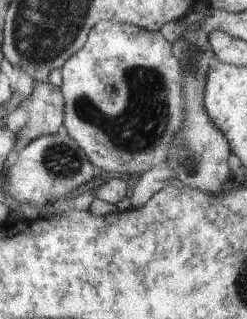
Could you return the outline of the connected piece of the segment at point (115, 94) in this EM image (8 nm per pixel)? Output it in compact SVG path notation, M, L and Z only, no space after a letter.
M101 20L87 34L82 48L58 70L62 79L59 89L64 100L61 131L75 139L94 166L109 174L138 174L165 162L168 146L172 136L176 136L184 114L180 90L183 67L172 54L171 44L160 36L160 31L148 32L136 25Z

